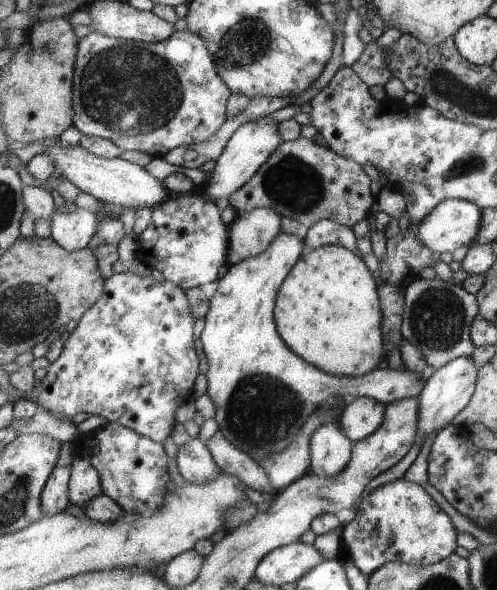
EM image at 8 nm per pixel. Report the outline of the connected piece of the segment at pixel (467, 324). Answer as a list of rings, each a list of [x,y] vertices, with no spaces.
[[[417,277],[407,288],[405,293],[404,321],[402,331],[404,338],[425,354],[429,366],[442,369],[452,360],[459,357],[471,357],[475,352],[476,344],[472,339],[472,326],[479,318],[480,302],[477,295],[470,294],[457,283],[451,283],[445,277],[427,279]]]

